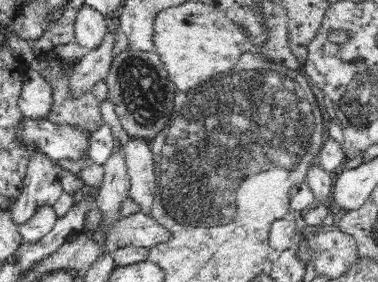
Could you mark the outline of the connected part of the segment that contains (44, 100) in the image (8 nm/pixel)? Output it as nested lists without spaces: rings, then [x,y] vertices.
[[[28,67],[23,74],[23,86],[18,100],[21,112],[29,118],[42,118],[51,110],[51,104],[51,85],[37,71]]]

